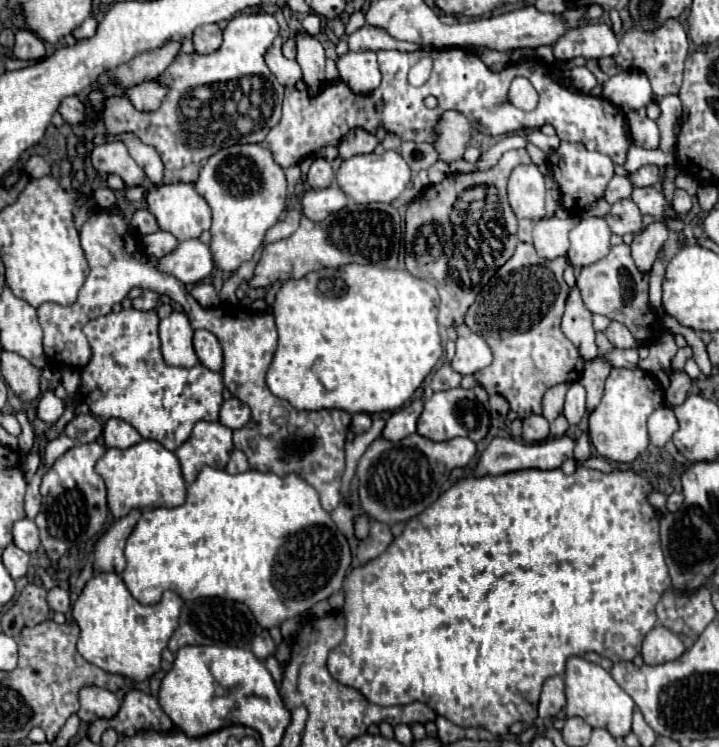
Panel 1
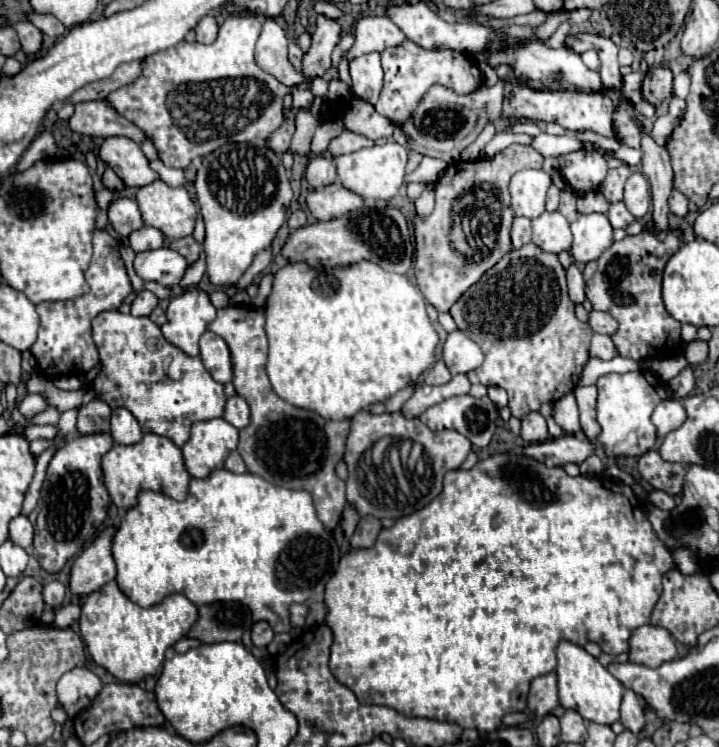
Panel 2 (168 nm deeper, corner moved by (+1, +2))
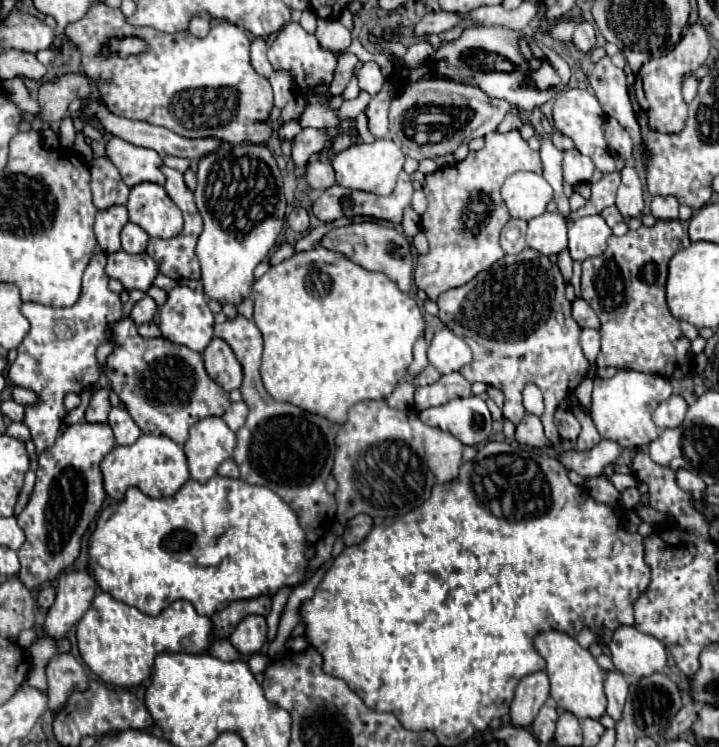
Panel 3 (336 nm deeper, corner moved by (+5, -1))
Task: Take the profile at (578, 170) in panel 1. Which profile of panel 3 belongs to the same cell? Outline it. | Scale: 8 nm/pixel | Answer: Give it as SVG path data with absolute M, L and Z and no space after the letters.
M576 148L564 152L562 168L564 168L564 180L572 186L590 182L592 174L594 174L594 162L588 156L580 154Z

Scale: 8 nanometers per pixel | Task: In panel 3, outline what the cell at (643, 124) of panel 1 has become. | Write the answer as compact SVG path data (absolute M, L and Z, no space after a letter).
M608 118L606 120L606 124L604 124L604 136L606 136L608 148L612 150L612 154L616 154L622 160L632 158L634 144L632 144L628 132L614 118Z

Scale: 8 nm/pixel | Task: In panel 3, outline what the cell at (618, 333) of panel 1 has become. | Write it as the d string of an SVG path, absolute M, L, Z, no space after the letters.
M582 298L574 300L574 304L572 304L572 316L580 324L580 328L600 330L600 320L598 320L596 312L590 308L590 304L586 304L586 300L582 300Z

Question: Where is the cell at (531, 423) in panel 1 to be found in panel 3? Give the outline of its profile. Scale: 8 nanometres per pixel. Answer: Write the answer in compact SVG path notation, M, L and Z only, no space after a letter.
M526 414L522 418L522 422L516 426L516 440L520 444L526 446L534 446L534 448L544 448L548 444L544 430L542 430L542 422L538 416L534 414Z

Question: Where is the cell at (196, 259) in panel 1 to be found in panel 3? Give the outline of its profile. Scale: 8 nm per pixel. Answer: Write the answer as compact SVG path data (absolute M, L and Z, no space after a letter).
M118 250L108 254L106 274L124 284L125 289L120 293L120 299L125 303L129 298L129 290L148 290L152 286L154 278L158 276L158 262L146 252L130 256L128 252Z

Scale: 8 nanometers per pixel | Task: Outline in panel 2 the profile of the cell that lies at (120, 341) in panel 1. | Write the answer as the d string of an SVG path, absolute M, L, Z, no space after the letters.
M104 311L94 317L92 335L102 361L102 373L94 379L98 397L112 409L130 409L144 433L164 435L182 447L188 441L192 423L224 415L224 385L212 379L200 357L192 359L166 341L160 327L148 317Z

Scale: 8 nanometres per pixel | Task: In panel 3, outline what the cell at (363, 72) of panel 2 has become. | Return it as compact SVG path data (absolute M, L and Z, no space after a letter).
M364 62L362 68L356 72L356 78L358 78L360 90L368 92L370 96L376 96L382 90L382 84L386 80L376 62Z

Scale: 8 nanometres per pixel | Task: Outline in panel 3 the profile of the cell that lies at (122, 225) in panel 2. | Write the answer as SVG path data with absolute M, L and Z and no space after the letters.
M110 206L96 214L94 234L96 234L96 240L104 252L120 250L120 232L126 224L128 224L126 206Z

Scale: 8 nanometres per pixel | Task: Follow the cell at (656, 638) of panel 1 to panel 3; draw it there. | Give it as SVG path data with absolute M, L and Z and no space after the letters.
M620 626L614 632L610 654L616 670L630 676L650 676L666 666L664 644L632 626Z

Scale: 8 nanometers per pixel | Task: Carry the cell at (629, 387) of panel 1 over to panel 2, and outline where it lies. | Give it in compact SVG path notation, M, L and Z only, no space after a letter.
M632 371L632 373L608 373L596 381L598 389L598 423L602 433L598 443L604 445L608 457L640 457L650 451L656 443L656 427L650 421L654 407L664 399L666 385L652 371Z

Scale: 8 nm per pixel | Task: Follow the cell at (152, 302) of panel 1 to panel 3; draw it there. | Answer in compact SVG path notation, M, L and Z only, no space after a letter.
M144 296L140 302L134 304L130 318L132 318L136 324L144 324L144 322L150 322L150 320L154 318L156 310L158 310L158 306L154 304L154 300L152 300L150 296Z

